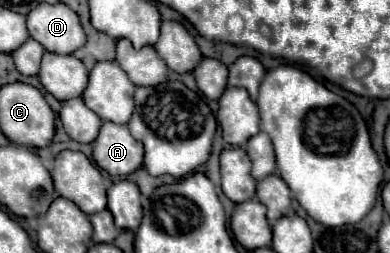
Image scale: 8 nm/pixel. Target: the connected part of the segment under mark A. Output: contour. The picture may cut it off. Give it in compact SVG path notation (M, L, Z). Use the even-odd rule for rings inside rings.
M106 121L92 143L92 157L112 177L124 177L142 167L144 147L130 135L126 125Z

